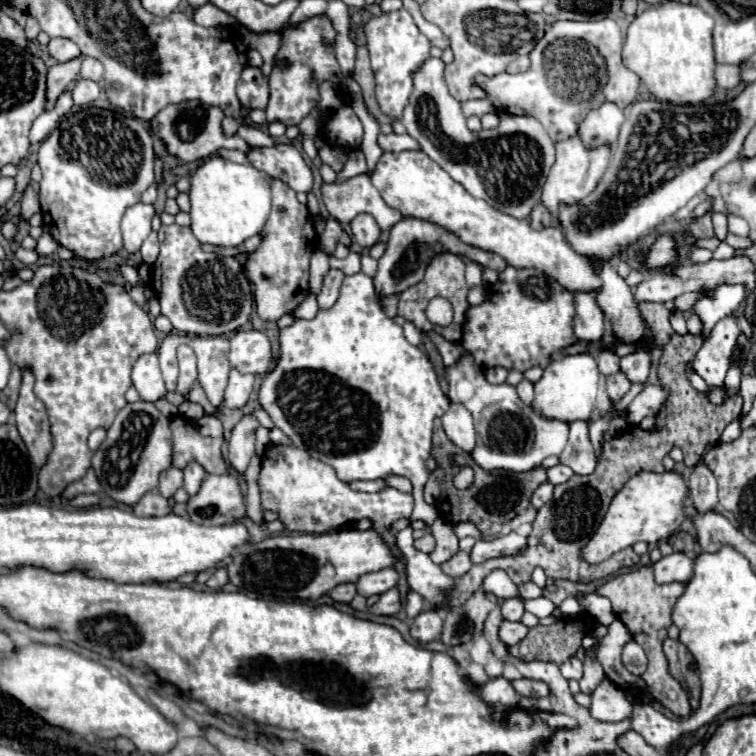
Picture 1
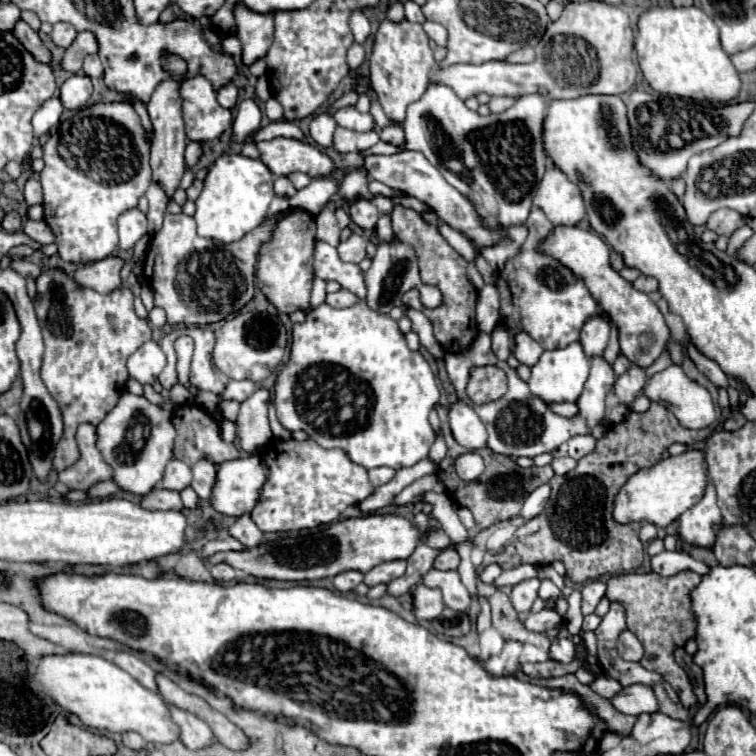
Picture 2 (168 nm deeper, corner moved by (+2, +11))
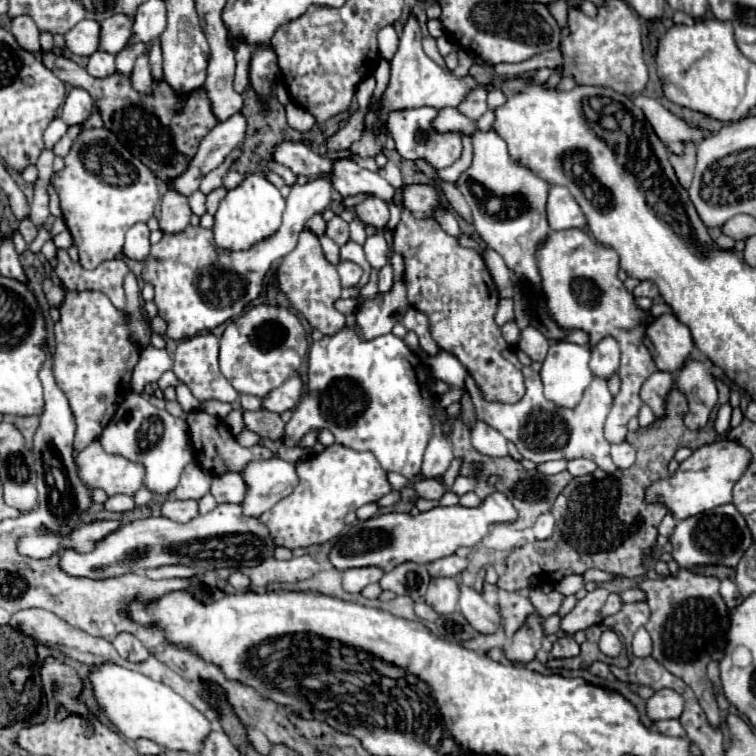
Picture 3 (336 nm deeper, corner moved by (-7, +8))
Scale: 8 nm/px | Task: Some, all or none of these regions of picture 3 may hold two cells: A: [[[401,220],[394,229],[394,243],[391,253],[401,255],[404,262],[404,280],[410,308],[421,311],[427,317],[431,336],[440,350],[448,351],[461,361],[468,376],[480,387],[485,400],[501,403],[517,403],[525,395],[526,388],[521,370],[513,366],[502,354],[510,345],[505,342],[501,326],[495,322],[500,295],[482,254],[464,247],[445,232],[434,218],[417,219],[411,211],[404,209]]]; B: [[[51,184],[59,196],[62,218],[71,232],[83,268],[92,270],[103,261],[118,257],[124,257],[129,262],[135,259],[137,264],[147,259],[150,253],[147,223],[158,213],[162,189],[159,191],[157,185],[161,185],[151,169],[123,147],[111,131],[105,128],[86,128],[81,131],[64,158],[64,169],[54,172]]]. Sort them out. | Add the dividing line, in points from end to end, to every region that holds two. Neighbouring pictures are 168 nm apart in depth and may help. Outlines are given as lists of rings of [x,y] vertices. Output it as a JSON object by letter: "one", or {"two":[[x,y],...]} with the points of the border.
{"A":"one","B":{"two":[[146,224],[144,222],[137,222],[126,231],[123,237],[121,256]]}}

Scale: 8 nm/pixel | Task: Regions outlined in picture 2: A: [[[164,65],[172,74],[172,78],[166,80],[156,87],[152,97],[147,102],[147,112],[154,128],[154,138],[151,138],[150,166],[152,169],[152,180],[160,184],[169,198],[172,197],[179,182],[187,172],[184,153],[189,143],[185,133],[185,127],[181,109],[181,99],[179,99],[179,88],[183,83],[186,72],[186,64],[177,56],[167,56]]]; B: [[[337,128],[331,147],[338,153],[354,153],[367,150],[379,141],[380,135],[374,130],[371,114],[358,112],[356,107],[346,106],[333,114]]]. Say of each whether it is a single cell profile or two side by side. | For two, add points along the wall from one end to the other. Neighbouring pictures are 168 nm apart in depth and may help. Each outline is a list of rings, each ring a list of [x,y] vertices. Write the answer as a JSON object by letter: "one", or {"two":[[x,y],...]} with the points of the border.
{"A":"one","B":{"two":[[337,126],[340,125],[356,131],[373,129]]}}

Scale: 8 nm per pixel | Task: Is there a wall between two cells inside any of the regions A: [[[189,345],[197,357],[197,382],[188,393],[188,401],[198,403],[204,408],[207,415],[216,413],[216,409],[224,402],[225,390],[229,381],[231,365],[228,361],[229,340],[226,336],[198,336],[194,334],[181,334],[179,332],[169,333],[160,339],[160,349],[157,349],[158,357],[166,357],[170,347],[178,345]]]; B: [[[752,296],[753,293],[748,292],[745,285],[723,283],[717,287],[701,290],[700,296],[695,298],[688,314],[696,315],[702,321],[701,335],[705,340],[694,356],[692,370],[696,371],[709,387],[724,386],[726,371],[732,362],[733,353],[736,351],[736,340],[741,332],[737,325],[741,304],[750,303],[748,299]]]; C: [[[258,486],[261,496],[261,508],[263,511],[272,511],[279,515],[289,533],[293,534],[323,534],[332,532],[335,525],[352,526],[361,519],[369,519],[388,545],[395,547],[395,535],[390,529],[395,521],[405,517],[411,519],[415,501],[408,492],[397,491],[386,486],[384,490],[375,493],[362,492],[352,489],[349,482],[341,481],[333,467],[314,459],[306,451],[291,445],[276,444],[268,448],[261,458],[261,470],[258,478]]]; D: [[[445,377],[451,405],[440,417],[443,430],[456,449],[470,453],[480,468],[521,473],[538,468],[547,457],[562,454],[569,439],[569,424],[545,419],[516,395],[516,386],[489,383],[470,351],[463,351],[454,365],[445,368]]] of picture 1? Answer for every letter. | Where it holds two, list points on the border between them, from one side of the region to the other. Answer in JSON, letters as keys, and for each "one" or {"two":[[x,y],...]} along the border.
{"A":{"two":[[197,382],[207,400],[217,407]]},"B":{"two":[[736,317],[729,315],[722,318],[711,329],[705,340]]},"C":"one","D":{"two":[[451,403],[459,402],[472,417],[476,439],[475,446],[470,451],[471,453]]}}

